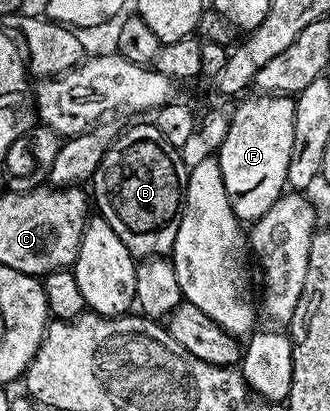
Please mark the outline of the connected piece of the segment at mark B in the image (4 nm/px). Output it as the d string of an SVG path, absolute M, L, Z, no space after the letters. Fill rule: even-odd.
M156 124L135 125L118 134L92 177L92 198L96 210L97 207L99 209L98 214L111 225L135 259L162 258L173 250L179 221L182 220L182 205L185 203L188 179L188 168L180 155L180 150L159 133Z

